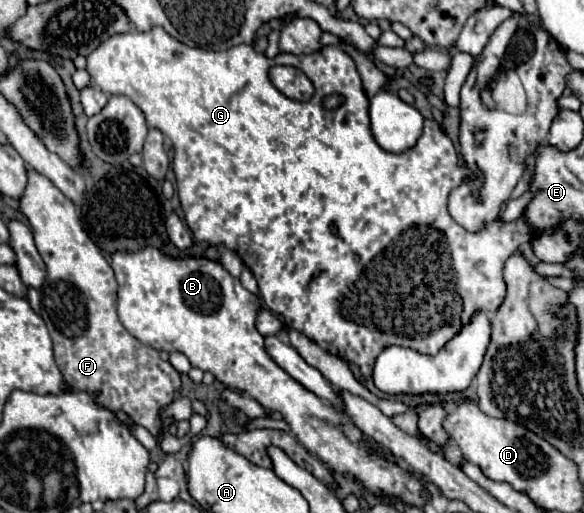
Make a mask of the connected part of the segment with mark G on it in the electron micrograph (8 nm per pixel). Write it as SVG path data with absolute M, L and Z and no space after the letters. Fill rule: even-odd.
M152 27L150 31L128 31L120 33L116 37L110 37L104 41L104 45L98 45L96 51L92 51L86 57L86 71L90 73L90 81L96 83L106 95L126 95L130 97L144 113L148 127L160 129L164 135L172 139L174 149L174 173L178 183L178 195L182 203L182 211L186 217L186 223L192 231L192 235L198 241L208 241L212 245L224 243L234 253L240 253L244 265L254 273L262 299L266 307L278 315L284 317L286 327L296 329L310 337L316 345L326 349L332 355L338 355L346 359L348 363L354 363L360 367L362 375L372 375L372 363L376 355L388 347L388 345L402 345L412 347L420 353L436 355L464 325L470 321L470 317L478 309L496 311L506 295L506 283L502 279L504 261L522 245L532 241L532 227L526 223L524 217L518 217L516 221L502 223L494 221L492 225L482 227L478 233L468 233L464 227L460 227L448 213L448 195L454 187L458 187L466 177L470 177L470 171L464 165L458 165L456 149L450 141L450 137L438 127L434 119L428 119L424 123L422 137L414 145L414 149L406 153L388 153L378 147L378 143L372 137L370 131L370 117L368 117L368 97L362 89L360 75L356 71L356 65L352 57L338 49L336 45L326 45L320 51L312 55L290 55L290 53L278 53L274 59L268 59L260 53L256 53L250 45L236 45L226 51L206 51L188 47L180 41L176 41L172 35L168 35L162 27ZM274 65L294 65L300 69L314 85L314 95L310 101L294 101L288 99L284 93L280 93L272 81L268 79L268 71ZM330 93L340 93L346 97L344 105L328 111L322 107L322 99Z

